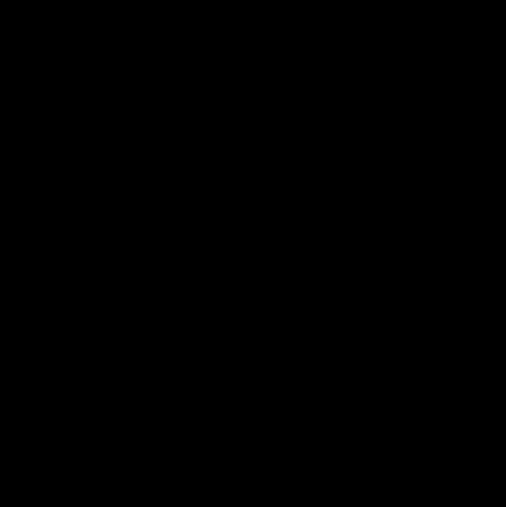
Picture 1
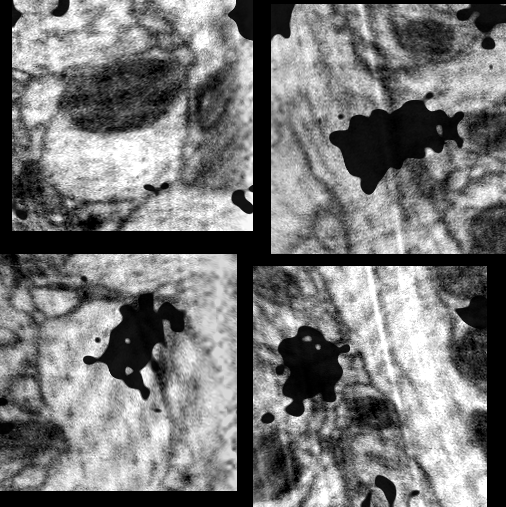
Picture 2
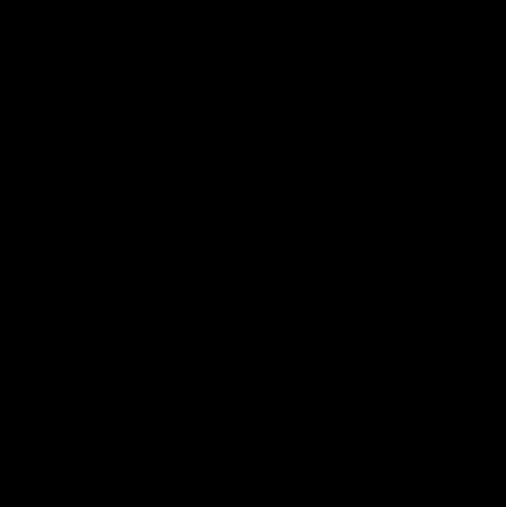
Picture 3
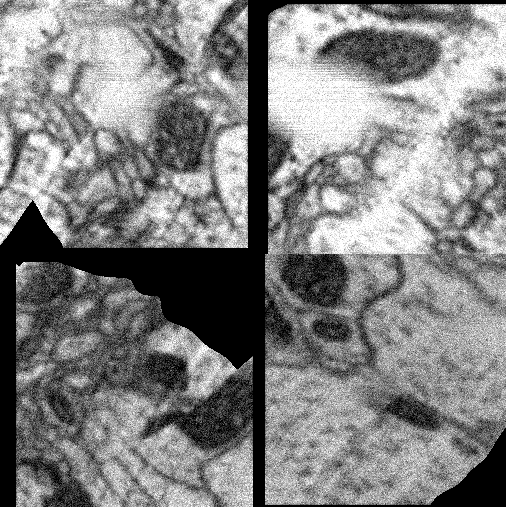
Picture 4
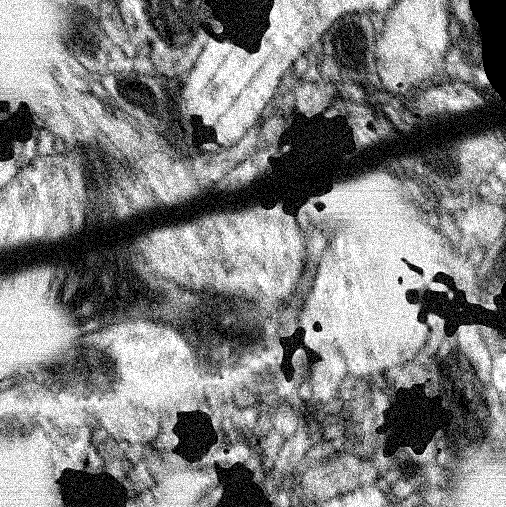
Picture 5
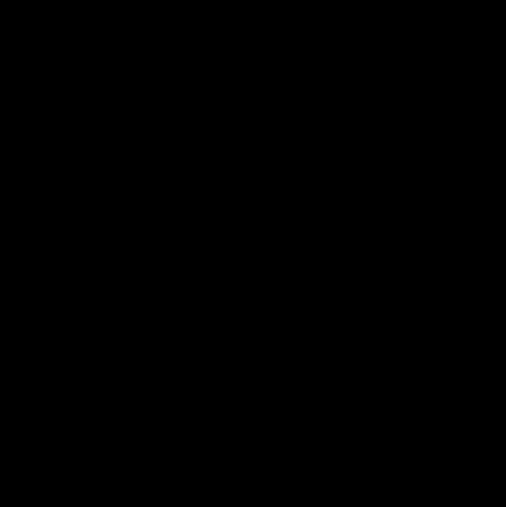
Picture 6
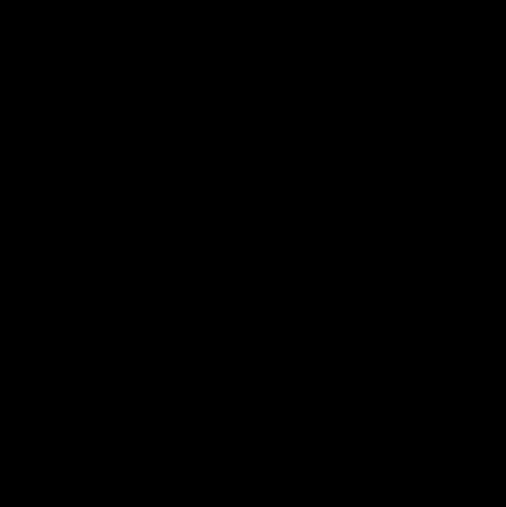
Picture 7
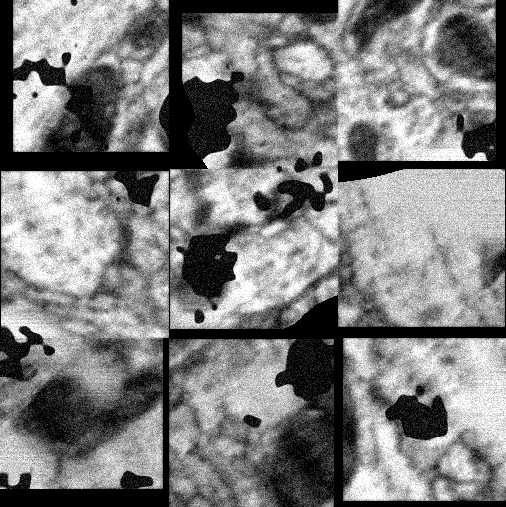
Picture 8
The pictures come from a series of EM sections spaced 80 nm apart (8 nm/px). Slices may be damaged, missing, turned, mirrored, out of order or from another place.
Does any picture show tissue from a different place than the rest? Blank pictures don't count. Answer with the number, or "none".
4

